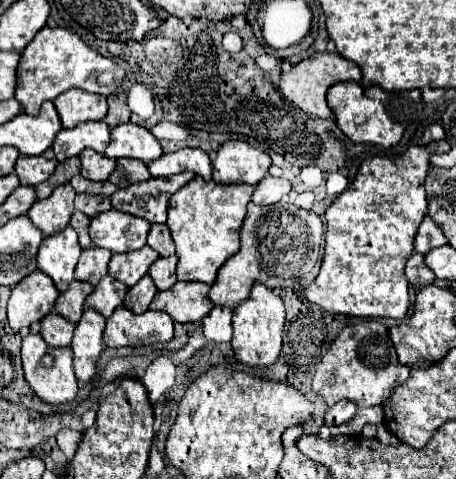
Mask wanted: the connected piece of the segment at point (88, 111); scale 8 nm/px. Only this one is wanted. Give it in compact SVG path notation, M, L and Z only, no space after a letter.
M70 88L62 92L54 100L54 106L58 110L64 128L74 128L76 124L86 120L102 120L108 112L108 104L104 96L90 94L78 88Z

